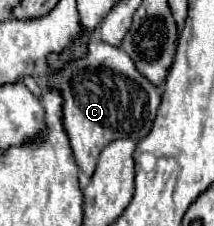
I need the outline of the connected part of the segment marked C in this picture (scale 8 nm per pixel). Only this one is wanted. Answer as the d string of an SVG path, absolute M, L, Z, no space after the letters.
M99 38L89 40L87 58L71 62L65 70L49 76L49 86L63 92L63 124L75 162L87 176L95 172L101 150L113 140L131 138L131 134L135 142L145 138L161 102L161 90L137 72L133 60L121 48L109 46Z

